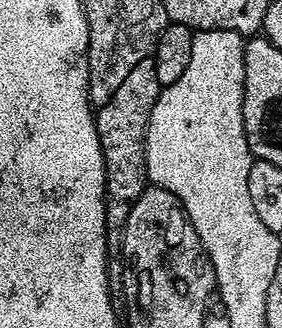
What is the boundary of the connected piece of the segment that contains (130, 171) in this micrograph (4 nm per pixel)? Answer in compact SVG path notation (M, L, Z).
M150 58L139 62L131 74L111 94L108 104L96 109L99 146L105 163L105 261L109 275L109 297L115 302L123 296L123 261L121 258L121 231L129 217L131 206L147 186L145 174L145 135L149 112L155 106L163 85L155 74L155 62Z

